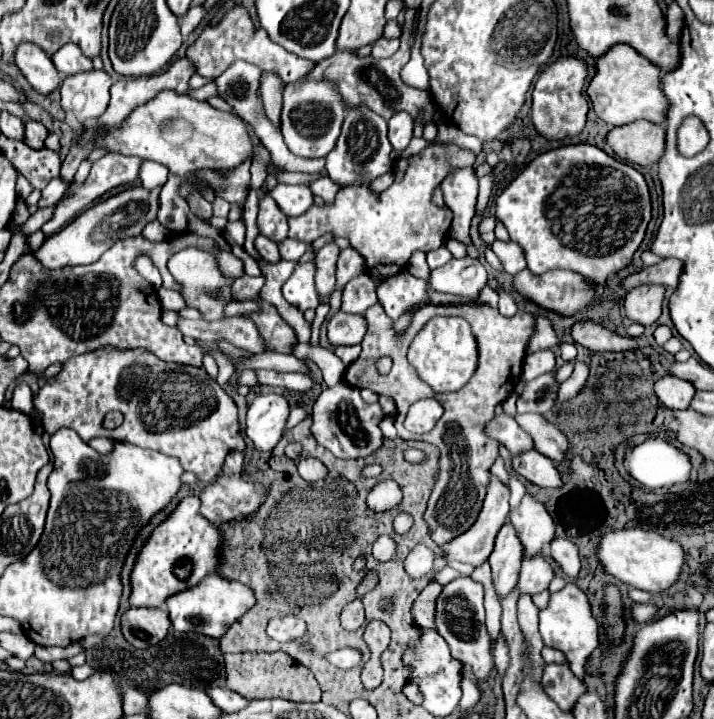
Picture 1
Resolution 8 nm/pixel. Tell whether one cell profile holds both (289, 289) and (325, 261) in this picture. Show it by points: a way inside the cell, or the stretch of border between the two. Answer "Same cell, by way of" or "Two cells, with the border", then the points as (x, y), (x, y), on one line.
Two cells, with the border (314, 260), (315, 292), (318, 292), (318, 297), (320, 298), (321, 302)

